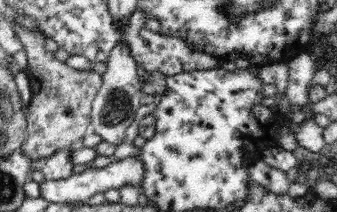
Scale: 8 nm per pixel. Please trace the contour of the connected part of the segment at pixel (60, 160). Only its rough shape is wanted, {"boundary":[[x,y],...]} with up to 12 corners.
{"boundary":[[70,150],[32,161],[29,178],[36,183],[71,175]]}

